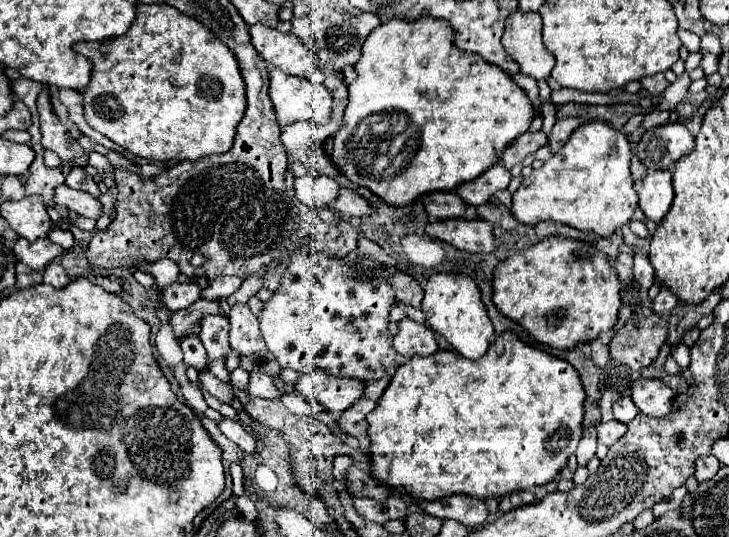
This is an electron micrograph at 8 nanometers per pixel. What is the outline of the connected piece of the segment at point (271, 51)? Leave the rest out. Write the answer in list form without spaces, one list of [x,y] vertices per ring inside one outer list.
[[[254,24],[250,26],[250,38],[270,70],[278,68],[286,74],[304,78],[306,72],[318,64],[318,56],[314,56],[294,34],[282,34],[276,28]]]

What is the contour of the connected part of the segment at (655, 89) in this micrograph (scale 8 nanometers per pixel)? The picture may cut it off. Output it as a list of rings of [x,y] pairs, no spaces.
[[[654,74],[654,76],[646,76],[640,80],[642,88],[648,90],[650,94],[662,94],[668,88],[668,80],[664,78],[664,74]]]

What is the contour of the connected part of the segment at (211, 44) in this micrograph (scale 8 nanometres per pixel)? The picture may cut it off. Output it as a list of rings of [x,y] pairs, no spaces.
[[[140,4],[136,20],[126,34],[98,42],[76,42],[74,50],[94,64],[90,84],[82,90],[84,118],[94,130],[124,150],[148,160],[168,162],[198,160],[232,148],[236,126],[246,110],[246,88],[242,86],[238,60],[230,48],[192,16],[174,10],[170,4]]]

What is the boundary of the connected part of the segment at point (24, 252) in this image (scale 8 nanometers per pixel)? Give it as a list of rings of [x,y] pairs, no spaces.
[[[18,238],[16,246],[14,246],[16,258],[32,270],[44,270],[52,260],[62,256],[62,252],[64,250],[56,244],[52,244],[48,238],[42,238],[36,242],[28,242],[26,238]]]

